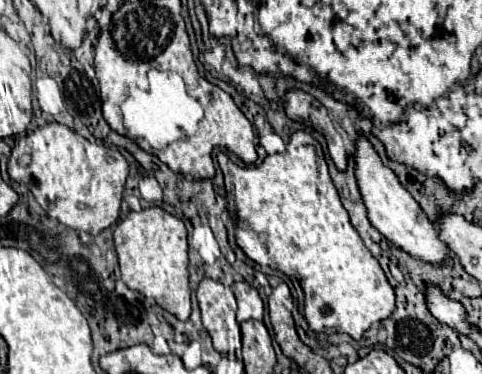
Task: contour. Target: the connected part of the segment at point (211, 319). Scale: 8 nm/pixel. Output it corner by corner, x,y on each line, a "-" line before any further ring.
202,278
196,296
202,310
202,324
210,332
214,348
228,354
232,350
232,340
241,338
242,341
234,292
228,286
222,286
218,280

